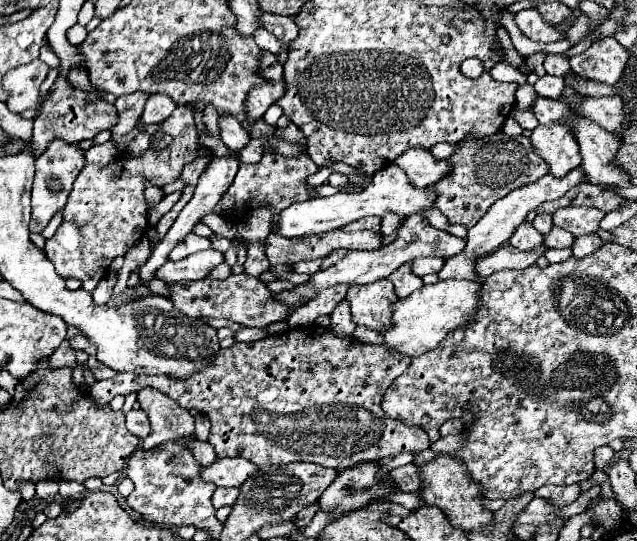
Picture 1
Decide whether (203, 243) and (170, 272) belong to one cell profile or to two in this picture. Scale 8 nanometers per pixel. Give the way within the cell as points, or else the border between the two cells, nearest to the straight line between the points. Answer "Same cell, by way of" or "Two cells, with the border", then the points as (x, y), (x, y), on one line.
Two cells, with the border (167, 259), (173, 261), (183, 260), (188, 256), (194, 255), (195, 253), (213, 248)

